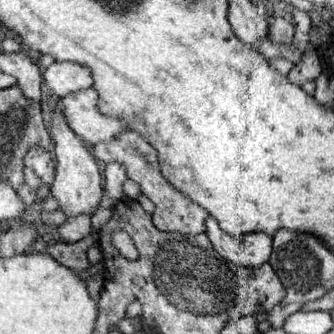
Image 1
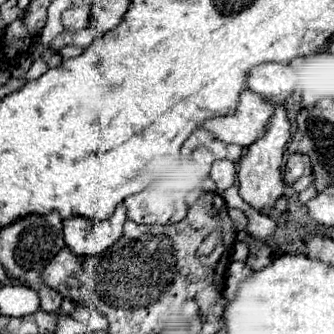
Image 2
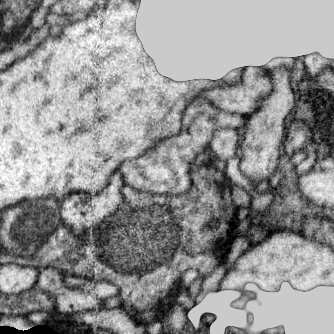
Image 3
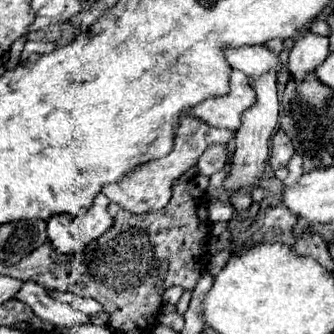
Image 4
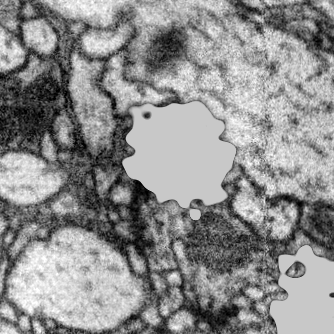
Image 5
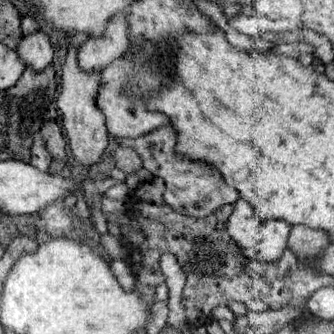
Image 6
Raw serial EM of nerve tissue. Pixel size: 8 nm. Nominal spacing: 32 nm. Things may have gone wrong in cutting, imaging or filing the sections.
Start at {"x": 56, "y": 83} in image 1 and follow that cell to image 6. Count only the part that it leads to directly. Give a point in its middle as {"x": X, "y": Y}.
{"x": 94, "y": 54}

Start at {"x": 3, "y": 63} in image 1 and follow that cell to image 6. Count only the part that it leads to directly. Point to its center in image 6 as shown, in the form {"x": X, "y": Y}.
{"x": 34, "y": 49}

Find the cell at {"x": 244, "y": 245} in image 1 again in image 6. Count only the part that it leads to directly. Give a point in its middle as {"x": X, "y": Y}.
{"x": 266, "y": 241}

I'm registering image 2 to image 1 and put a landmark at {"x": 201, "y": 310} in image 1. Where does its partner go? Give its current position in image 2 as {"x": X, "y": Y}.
{"x": 127, "y": 305}

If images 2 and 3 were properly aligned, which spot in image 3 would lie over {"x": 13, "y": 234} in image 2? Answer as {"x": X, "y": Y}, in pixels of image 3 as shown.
{"x": 9, "y": 214}

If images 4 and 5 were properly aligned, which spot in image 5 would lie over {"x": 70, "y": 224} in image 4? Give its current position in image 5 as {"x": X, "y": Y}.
{"x": 273, "y": 206}

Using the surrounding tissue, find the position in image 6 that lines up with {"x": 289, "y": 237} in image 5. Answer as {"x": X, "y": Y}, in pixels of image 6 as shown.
{"x": 276, "y": 256}

